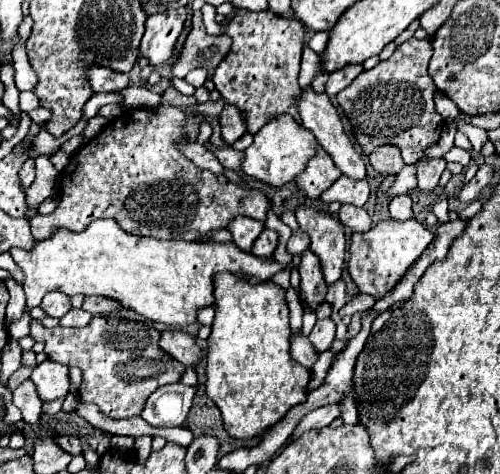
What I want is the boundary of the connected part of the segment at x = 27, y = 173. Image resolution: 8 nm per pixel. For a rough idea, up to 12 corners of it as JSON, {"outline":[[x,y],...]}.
{"outline":[[35,159],[23,163],[19,177],[29,187],[35,179]]}

